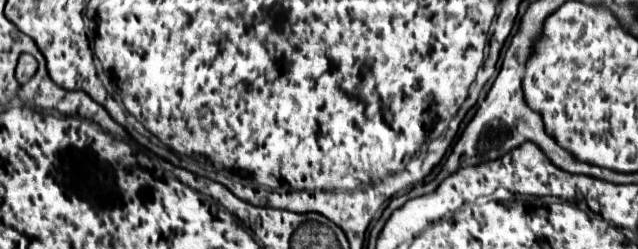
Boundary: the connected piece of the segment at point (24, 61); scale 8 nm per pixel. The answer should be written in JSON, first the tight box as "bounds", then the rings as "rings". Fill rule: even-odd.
{"bounds":[16,54,36,84],"rings":[[[22,54],[20,60],[18,60],[18,66],[16,66],[16,80],[18,84],[26,84],[34,74],[36,74],[36,58],[30,56],[30,54]]]}

